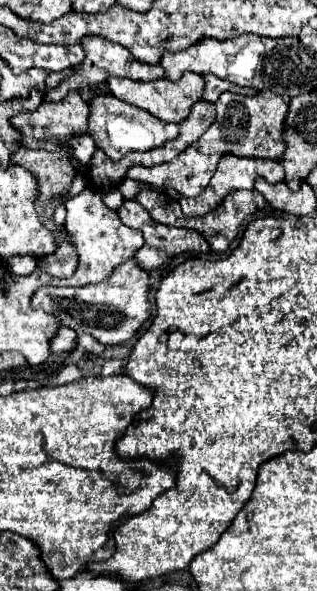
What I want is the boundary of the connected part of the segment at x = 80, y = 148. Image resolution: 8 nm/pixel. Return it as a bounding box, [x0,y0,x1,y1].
[66,136,96,170]

